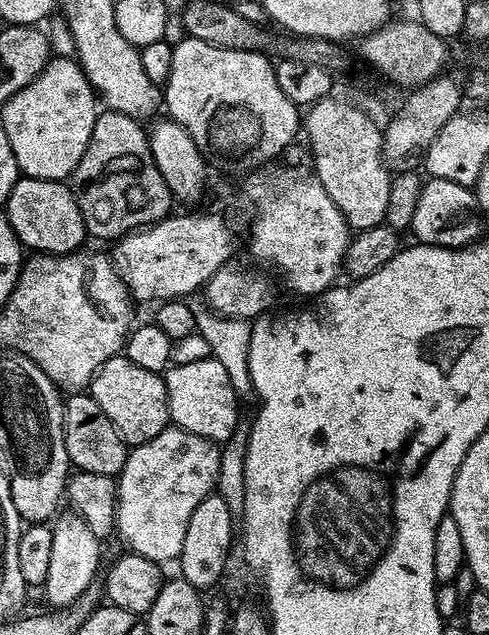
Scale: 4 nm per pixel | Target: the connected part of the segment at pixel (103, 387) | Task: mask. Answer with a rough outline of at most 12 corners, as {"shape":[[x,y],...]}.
{"shape":[[124,353],[87,391],[130,448],[170,426],[164,378]]}

